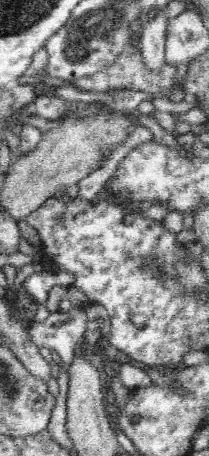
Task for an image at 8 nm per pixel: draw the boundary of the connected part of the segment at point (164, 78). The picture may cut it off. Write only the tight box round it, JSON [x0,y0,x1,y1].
[72,22,179,95]

